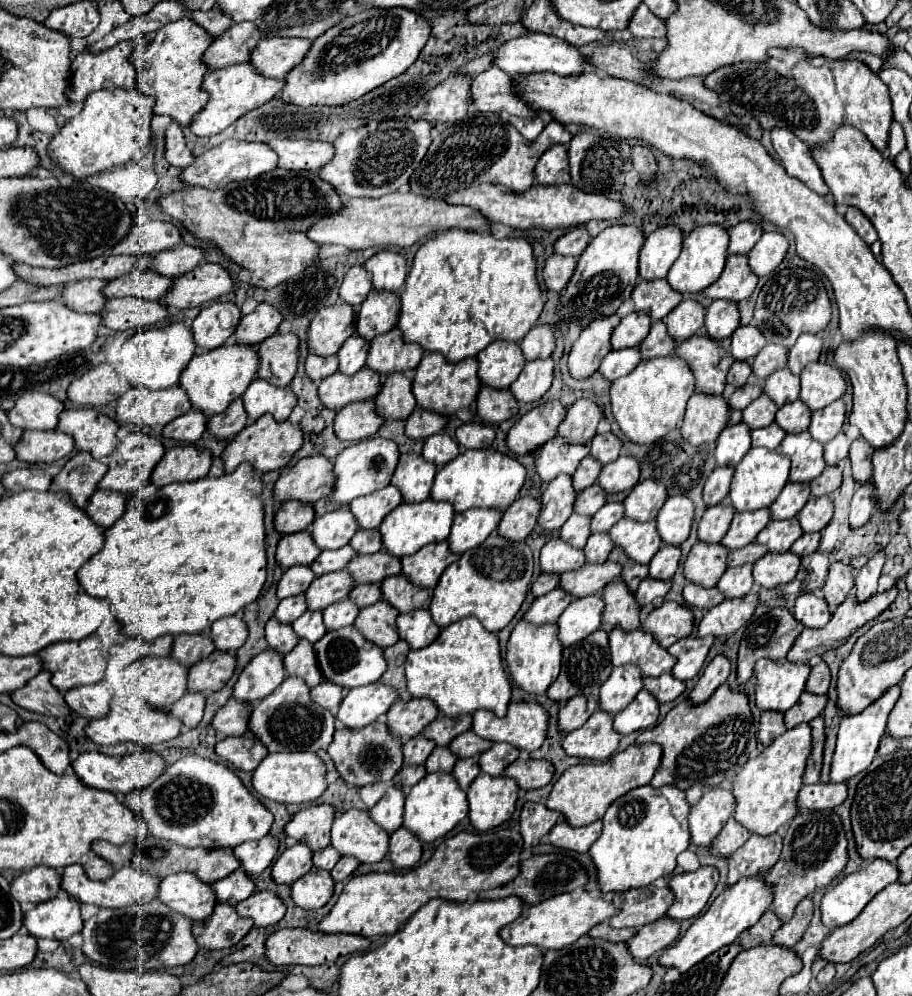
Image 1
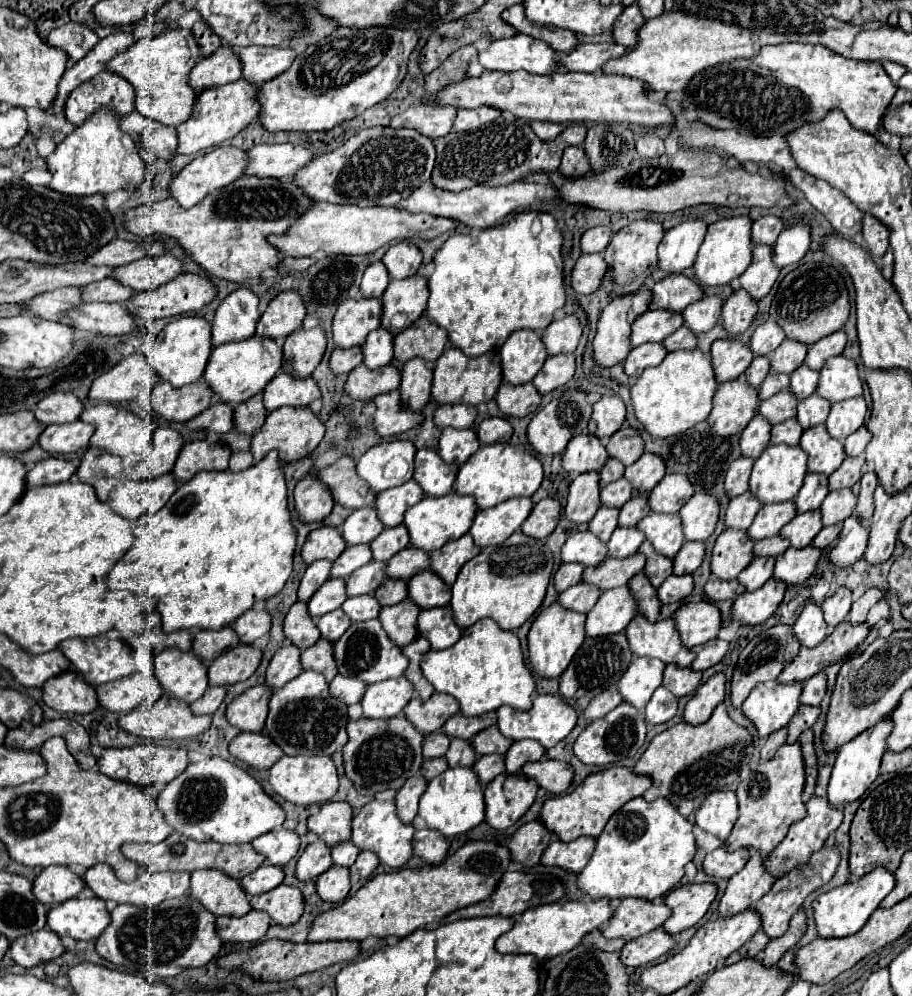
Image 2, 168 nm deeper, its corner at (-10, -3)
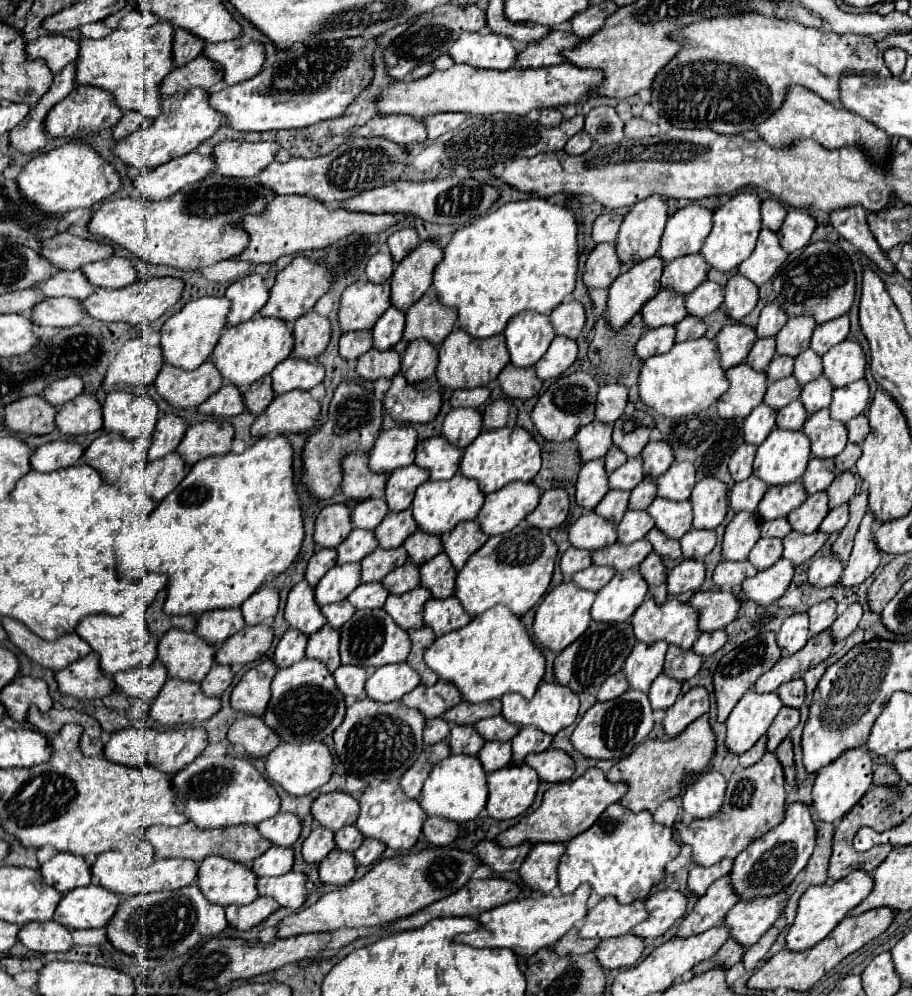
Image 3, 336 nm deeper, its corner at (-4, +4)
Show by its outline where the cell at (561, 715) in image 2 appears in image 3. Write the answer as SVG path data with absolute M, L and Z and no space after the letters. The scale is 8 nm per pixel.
M541 683L533 699L525 699L519 693L507 693L503 697L503 711L501 713L503 713L503 717L507 717L509 723L517 723L521 727L535 725L541 731L555 735L575 721L577 711L579 711L579 697L571 689L565 689L559 683Z

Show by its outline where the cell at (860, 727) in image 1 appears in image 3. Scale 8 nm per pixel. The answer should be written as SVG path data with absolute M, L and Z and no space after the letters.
M865 747L853 749L851 753L843 753L833 765L827 765L825 769L821 769L821 773L817 773L817 779L815 779L815 785L811 791L811 809L817 813L817 817L821 821L837 823L867 793L871 779L873 779L873 763L871 763L869 751Z

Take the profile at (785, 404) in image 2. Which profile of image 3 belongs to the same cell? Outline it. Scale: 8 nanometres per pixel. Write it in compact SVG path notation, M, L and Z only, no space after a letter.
M791 375L791 377L785 377L785 379L779 379L779 381L769 383L763 401L769 403L769 405L775 407L775 409L781 409L781 407L785 407L787 403L799 399L801 389L803 389L803 387L799 385L799 381Z

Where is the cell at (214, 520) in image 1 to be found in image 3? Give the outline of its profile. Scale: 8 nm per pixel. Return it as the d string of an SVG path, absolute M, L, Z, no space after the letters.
M265 435L243 453L229 451L201 459L149 517L140 514L140 502L127 517L123 519L127 529L115 537L119 575L125 579L139 579L145 573L169 575L165 613L201 615L213 609L241 607L269 573L283 573L295 561L305 537L301 501L293 483L291 441L285 435Z

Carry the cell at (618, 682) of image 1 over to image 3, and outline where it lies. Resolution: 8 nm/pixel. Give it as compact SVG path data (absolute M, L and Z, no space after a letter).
M657 641L653 645L637 643L633 647L631 655L627 657L627 661L623 665L623 673L627 675L627 681L629 681L631 689L649 691L651 681L659 673L663 673L665 653L667 653L667 643L665 641Z

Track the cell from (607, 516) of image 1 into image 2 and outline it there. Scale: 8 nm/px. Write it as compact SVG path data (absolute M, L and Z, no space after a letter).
M635 494L631 500L627 500L621 508L619 508L619 524L621 528L629 528L635 526L643 516L647 516L649 504L647 504L647 494Z

